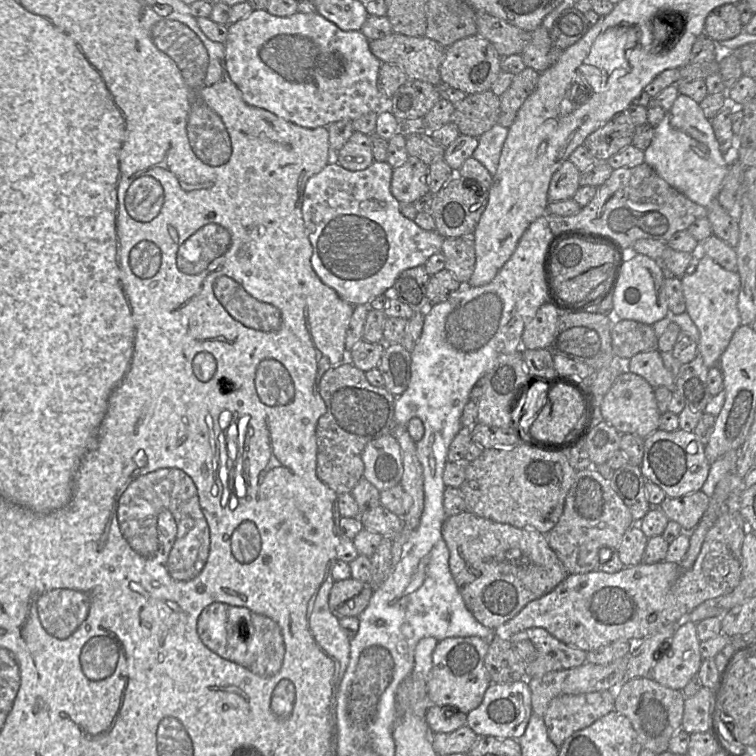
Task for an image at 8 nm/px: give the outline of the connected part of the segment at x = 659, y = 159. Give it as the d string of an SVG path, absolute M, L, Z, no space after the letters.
M683 94L678 95L671 109L666 112L662 121L654 127L652 142L644 150L644 163L652 167L670 186L694 203L704 207L707 207L717 198L722 182L729 170L729 164L725 155L720 151L711 120L705 117L697 102Z

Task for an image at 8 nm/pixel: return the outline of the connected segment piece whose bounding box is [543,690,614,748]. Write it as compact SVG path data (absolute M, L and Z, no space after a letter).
M614 691L560 695L551 700L543 721L550 740L559 748L575 732L614 711Z

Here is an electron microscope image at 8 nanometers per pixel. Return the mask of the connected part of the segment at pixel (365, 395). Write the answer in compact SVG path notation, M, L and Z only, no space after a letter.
M350 361L328 369L319 382L319 393L326 405L326 413L316 427L316 473L318 478L339 494L350 493L363 478L362 453L366 445L395 427L396 396L384 387L371 385L365 372Z

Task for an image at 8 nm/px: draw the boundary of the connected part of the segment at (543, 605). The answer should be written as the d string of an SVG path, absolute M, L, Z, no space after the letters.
M736 491L722 505L722 512L707 532L700 553L690 569L682 571L678 563L662 561L624 567L616 573L592 571L569 574L551 592L529 602L515 617L495 629L494 635L508 639L519 631L543 628L566 645L589 652L613 642L639 642L670 624L681 623L697 606L728 594L741 581L745 521L738 511L738 503L739 491Z

